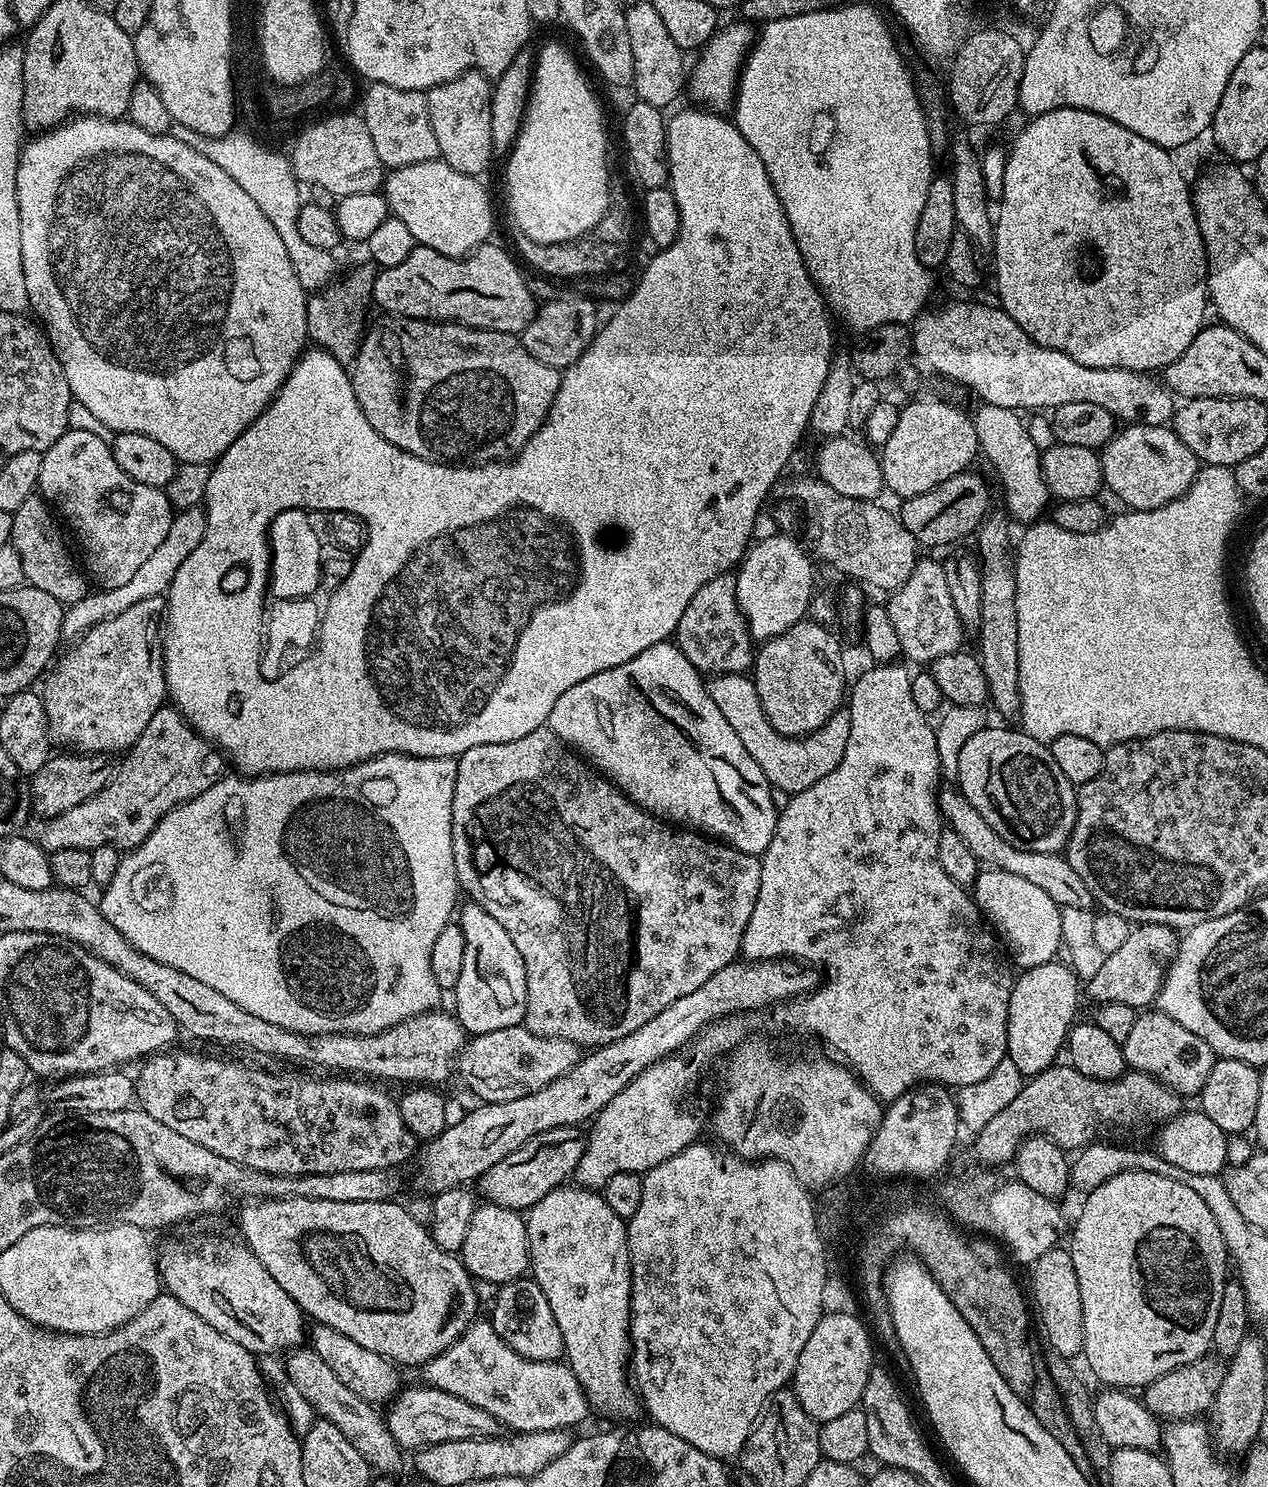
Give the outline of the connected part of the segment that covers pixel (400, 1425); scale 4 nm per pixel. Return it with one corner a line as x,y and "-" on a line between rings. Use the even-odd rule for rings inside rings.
405,1387
397,1392
386,1408
388,1430
402,1450
419,1450
438,1442
458,1442
462,1438
478,1440
485,1436
501,1435
502,1425
494,1418
494,1414
486,1414
486,1410
470,1406
470,1402
454,1398
454,1394
446,1394
437,1388
419,1387

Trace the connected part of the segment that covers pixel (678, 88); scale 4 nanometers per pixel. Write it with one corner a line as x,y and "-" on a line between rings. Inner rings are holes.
650,2
644,4
636,4
631,9
625,11
626,18
626,34
630,34
630,51
634,54
634,78
631,83
636,87
636,96
641,101
649,103
658,109
667,109
667,104
672,104
679,98
680,92
686,88
686,64
684,68
685,53
674,42
674,38
670,38
670,34
666,31
666,25
662,22
662,17
654,11
654,6

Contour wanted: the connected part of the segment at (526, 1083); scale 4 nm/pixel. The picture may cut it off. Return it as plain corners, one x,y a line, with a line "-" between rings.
519,1024
506,1030
490,1030
481,1036
473,1035
465,1043
458,1057
458,1076
468,1083
468,1088
485,1104
514,1102
514,1098
526,1098
562,1074
566,1074
582,1058
579,1044
562,1038
535,1036
529,1028

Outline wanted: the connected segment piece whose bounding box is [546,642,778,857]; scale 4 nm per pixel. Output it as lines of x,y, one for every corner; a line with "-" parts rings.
675,642
650,646
622,666
602,670
586,682
570,686
554,702
546,726
638,807
661,820
707,834
751,856
763,857
770,846
778,815
778,804
772,801
774,789
710,698
705,677

